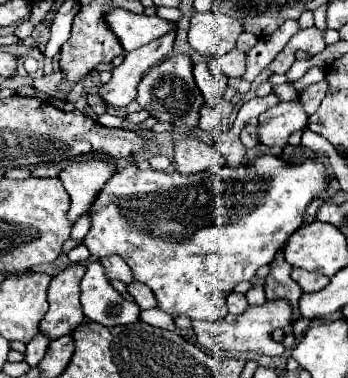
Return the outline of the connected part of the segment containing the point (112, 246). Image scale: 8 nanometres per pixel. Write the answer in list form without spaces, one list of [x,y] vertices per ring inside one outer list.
[[[258,152],[244,166],[212,166],[196,174],[142,172],[136,162],[118,170],[90,206],[92,228],[84,238],[94,258],[110,252],[122,256],[134,280],[152,288],[158,308],[170,316],[186,314],[192,320],[218,320],[226,316],[226,298],[242,280],[252,280],[256,270],[270,264],[286,240],[304,224],[308,204],[328,188],[330,174],[320,160],[288,164],[284,158]]]

